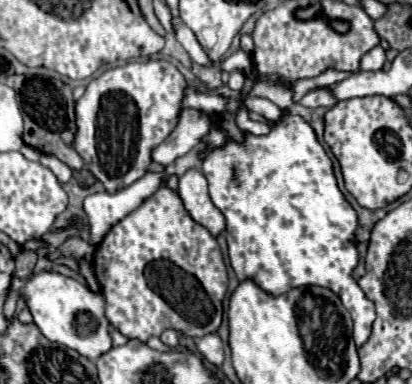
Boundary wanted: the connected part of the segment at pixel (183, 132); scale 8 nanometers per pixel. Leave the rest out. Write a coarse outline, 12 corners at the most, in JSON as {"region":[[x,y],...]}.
{"region":[[183,110],[151,158],[171,164],[199,144],[211,118]]}

